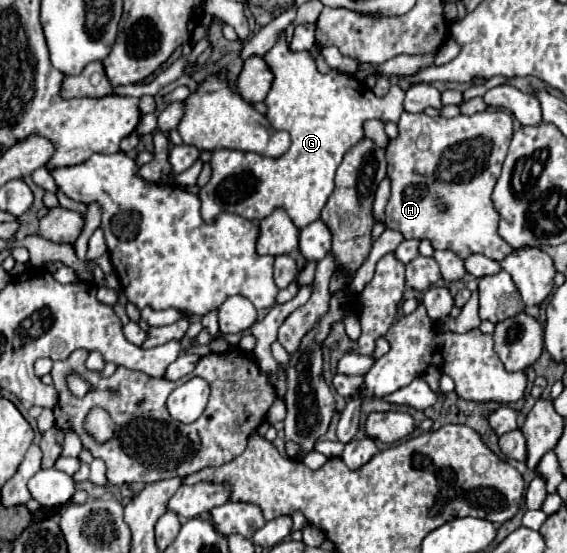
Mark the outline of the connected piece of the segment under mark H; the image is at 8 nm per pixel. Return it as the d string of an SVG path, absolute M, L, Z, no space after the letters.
M485 109L481 113L475 113L475 115L457 115L457 117L429 117L425 113L403 113L401 119L399 119L399 135L395 139L389 141L387 145L387 177L391 179L391 199L385 207L385 225L389 229L397 229L403 233L405 239L427 239L431 241L431 245L435 249L449 249L453 253L457 253L461 259L473 255L473 253L481 253L481 255L487 255L495 261L501 261L503 257L507 257L513 249L497 235L497 225L499 225L499 213L495 211L493 203L491 203L491 193L493 193L493 187L501 175L501 165L503 165L503 159L507 155L507 149L509 149L509 141L511 141L511 135L513 135L513 119L509 113L505 111L499 111L499 109Z

